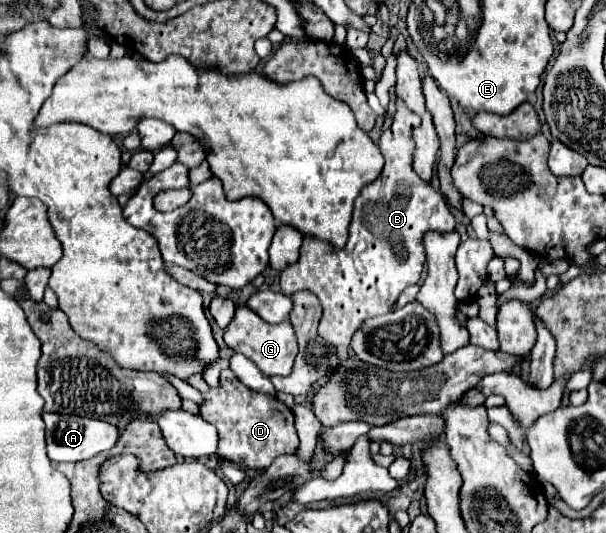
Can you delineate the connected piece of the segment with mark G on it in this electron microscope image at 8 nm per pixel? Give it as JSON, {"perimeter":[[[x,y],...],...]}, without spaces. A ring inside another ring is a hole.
{"perimeter":[[[239,306],[235,310],[235,316],[233,316],[229,328],[225,328],[223,340],[233,352],[247,356],[265,376],[273,376],[273,374],[287,376],[293,370],[293,362],[297,356],[297,338],[295,338],[293,324],[289,324],[289,320],[279,322],[279,324],[269,324],[269,322],[261,320],[247,306]]]}

